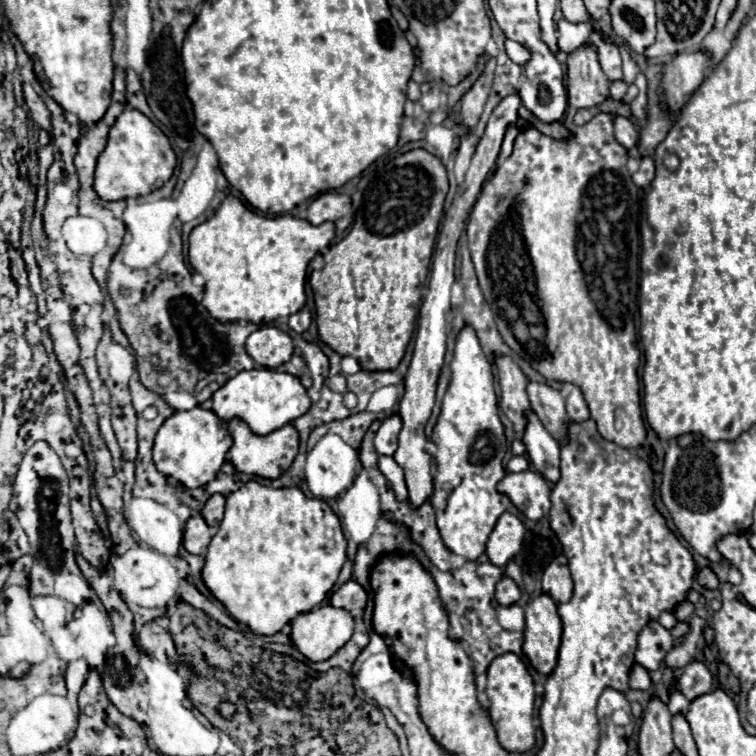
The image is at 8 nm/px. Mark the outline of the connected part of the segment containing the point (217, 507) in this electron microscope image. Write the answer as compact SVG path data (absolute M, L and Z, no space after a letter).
M214 494L206 502L206 506L202 510L202 516L204 516L204 520L206 520L206 524L210 528L218 528L220 526L222 518L224 518L224 502L226 502L226 498L222 494Z

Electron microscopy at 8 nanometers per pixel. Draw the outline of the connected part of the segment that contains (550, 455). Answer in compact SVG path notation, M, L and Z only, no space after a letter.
M534 412L528 414L528 426L522 442L526 444L534 470L554 484L560 478L560 444L544 430Z

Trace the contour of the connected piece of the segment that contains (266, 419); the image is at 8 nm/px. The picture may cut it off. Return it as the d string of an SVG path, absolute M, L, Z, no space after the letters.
M252 368L236 374L232 380L228 380L214 396L212 396L212 410L222 418L222 420L232 420L240 418L244 420L252 432L264 436L276 428L282 428L284 424L290 424L292 420L300 418L304 412L310 410L312 400L302 386L302 382L288 374L288 372L278 372L270 368Z

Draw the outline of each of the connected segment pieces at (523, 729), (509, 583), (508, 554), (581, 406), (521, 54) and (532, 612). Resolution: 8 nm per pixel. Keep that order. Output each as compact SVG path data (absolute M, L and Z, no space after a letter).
M508 652L504 656L496 656L488 666L488 686L485 690L488 698L488 714L496 728L498 742L506 752L528 752L536 744L536 728L532 724L534 712L534 680L528 672L522 658Z
M502 576L500 584L496 584L496 600L502 606L512 606L520 600L520 588L516 586L516 582L508 576Z
M504 512L488 542L486 542L486 554L494 566L506 566L506 562L522 548L522 538L524 538L524 524L510 512Z
M572 388L572 392L568 394L566 398L566 412L568 412L568 418L572 422L584 422L590 418L590 412L588 412L588 406L586 406L586 400L580 392L580 388Z
M506 40L506 52L508 52L510 60L520 66L524 66L530 60L530 52L522 44L516 44L514 40Z
M546 592L526 604L524 654L540 674L550 674L558 660L562 622L556 608L558 604Z

